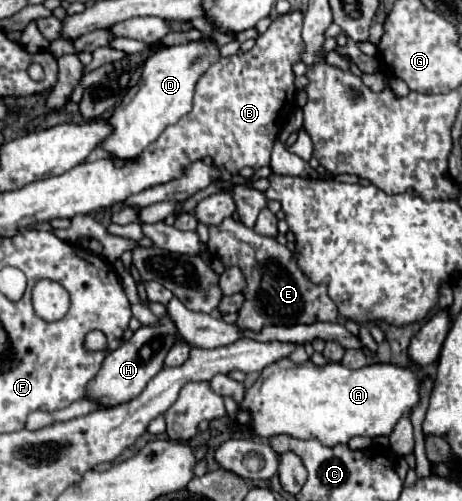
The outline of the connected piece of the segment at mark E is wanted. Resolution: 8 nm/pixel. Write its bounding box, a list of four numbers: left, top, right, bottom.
[207,218,337,330]

